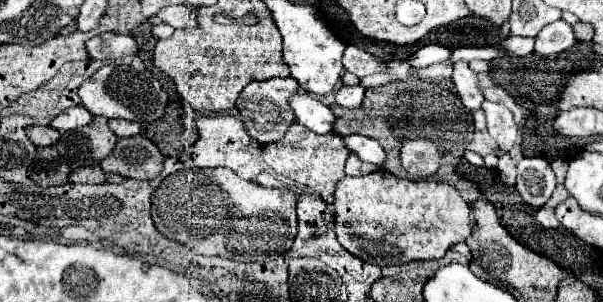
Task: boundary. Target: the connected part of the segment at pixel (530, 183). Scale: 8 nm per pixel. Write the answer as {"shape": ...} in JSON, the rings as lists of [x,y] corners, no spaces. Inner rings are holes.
{"shape":[[[523,158],[517,174],[517,192],[523,202],[533,208],[543,208],[555,190],[555,174],[545,158]]]}

